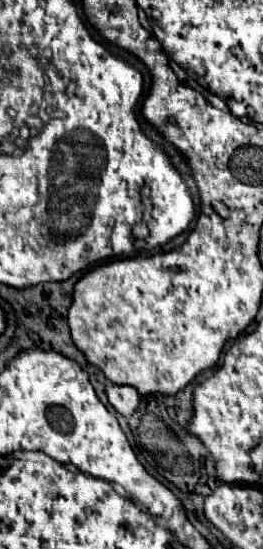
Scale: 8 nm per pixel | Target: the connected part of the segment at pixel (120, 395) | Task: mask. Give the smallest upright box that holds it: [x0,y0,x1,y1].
[107,385,139,417]

